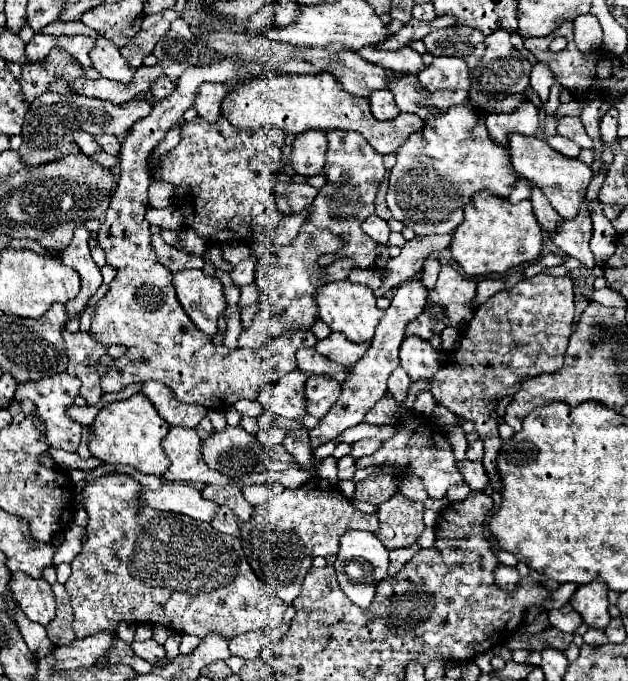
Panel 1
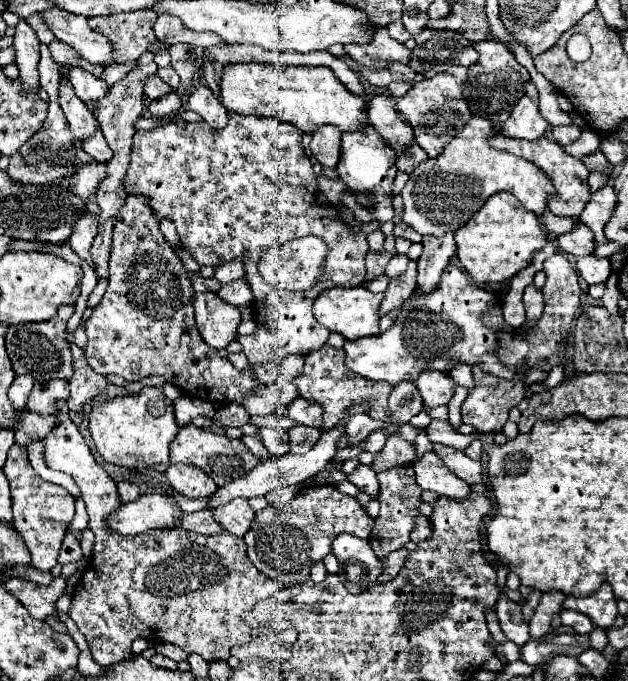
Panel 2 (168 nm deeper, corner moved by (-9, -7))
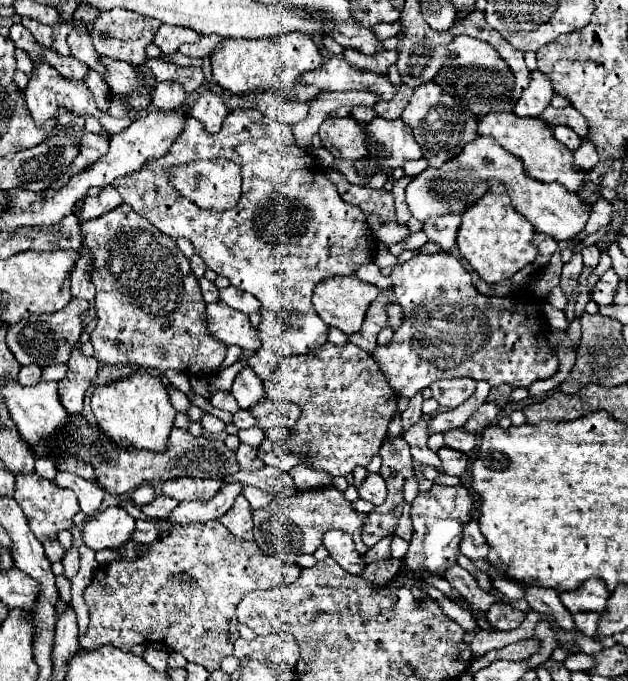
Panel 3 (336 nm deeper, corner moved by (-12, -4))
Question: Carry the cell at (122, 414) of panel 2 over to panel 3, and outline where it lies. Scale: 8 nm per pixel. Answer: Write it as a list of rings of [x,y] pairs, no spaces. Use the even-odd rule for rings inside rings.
[[[136,373],[128,379],[96,387],[92,391],[92,413],[96,417],[98,427],[124,449],[148,449],[148,451],[164,451],[170,431],[174,429],[176,409],[172,407],[168,389],[162,381],[150,373]]]

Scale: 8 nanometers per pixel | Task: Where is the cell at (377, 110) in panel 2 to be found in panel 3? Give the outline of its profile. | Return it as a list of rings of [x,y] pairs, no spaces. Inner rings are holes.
[[[374,117],[368,125],[368,133],[382,147],[386,169],[404,167],[408,159],[420,159],[422,149],[416,145],[412,129],[402,119]]]

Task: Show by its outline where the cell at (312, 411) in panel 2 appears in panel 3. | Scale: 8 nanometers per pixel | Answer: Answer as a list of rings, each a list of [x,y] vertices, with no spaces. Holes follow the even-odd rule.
[[[260,401],[260,405],[254,405],[250,413],[258,419],[258,427],[268,429],[268,427],[286,427],[292,429],[298,419],[302,417],[302,409],[294,403],[286,401]]]

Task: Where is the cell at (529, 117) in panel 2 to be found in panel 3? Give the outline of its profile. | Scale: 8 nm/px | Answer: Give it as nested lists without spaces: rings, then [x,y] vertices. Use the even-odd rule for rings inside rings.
[[[534,71],[530,79],[530,87],[514,103],[512,111],[518,117],[540,117],[540,113],[550,105],[552,95],[554,95],[552,83],[540,71]]]

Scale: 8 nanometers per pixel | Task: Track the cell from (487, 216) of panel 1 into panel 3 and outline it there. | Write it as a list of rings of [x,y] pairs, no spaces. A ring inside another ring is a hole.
[[[492,185],[492,189],[480,201],[476,201],[468,213],[462,215],[462,225],[458,229],[458,249],[472,269],[492,285],[514,277],[520,269],[536,259],[538,247],[532,243],[534,233],[534,225],[510,205],[506,187]]]

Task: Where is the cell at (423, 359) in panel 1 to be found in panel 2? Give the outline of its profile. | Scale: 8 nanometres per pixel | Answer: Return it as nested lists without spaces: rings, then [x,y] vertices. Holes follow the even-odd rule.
[[[427,370],[427,372],[421,372],[421,376],[417,380],[417,390],[419,390],[423,402],[429,408],[433,408],[433,406],[447,404],[453,398],[455,384],[447,374]]]

